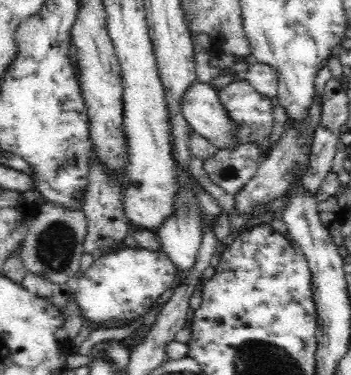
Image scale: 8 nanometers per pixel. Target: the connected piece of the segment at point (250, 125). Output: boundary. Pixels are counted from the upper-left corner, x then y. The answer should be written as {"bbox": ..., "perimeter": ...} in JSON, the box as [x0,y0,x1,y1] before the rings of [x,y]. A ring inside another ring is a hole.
{"bbox":[218,78,273,151],"perimeter":[[[241,78],[229,83],[218,93],[221,103],[236,122],[238,142],[259,144],[265,151],[269,145],[269,133],[273,129],[271,101],[261,95],[249,81]]]}

